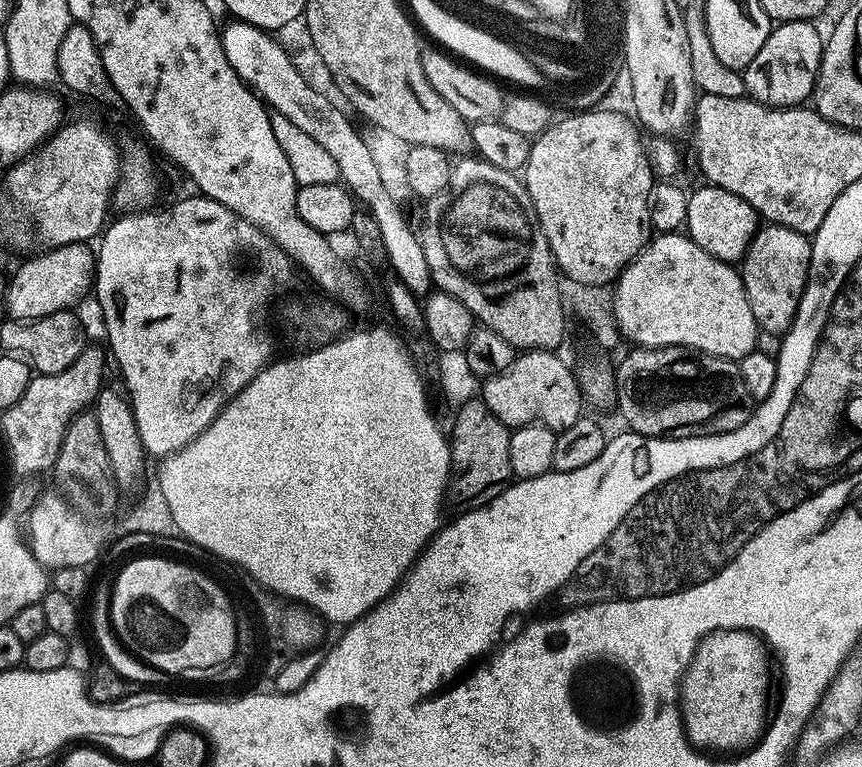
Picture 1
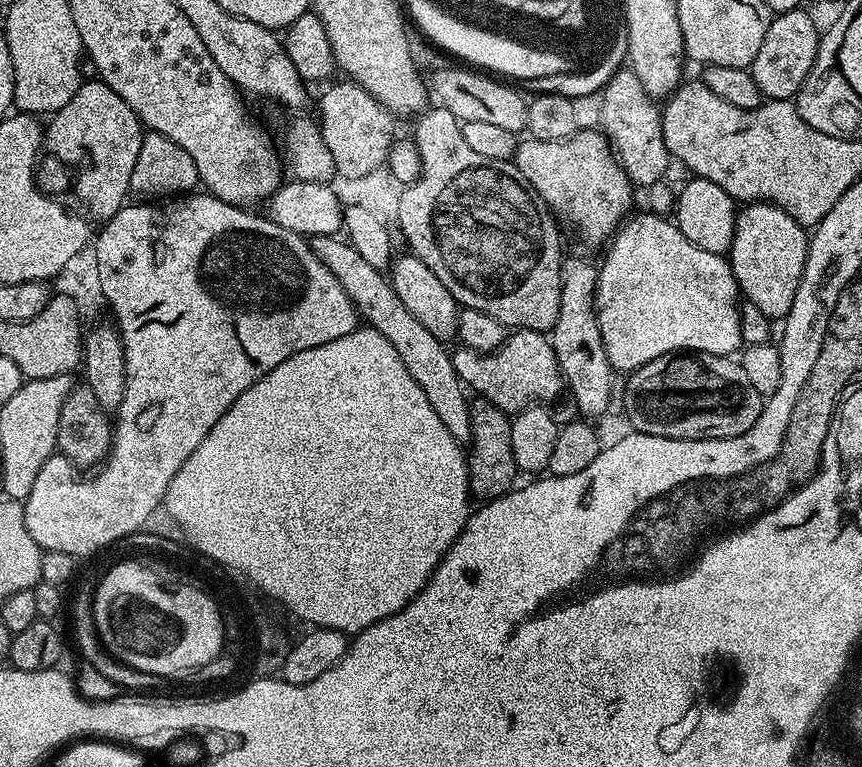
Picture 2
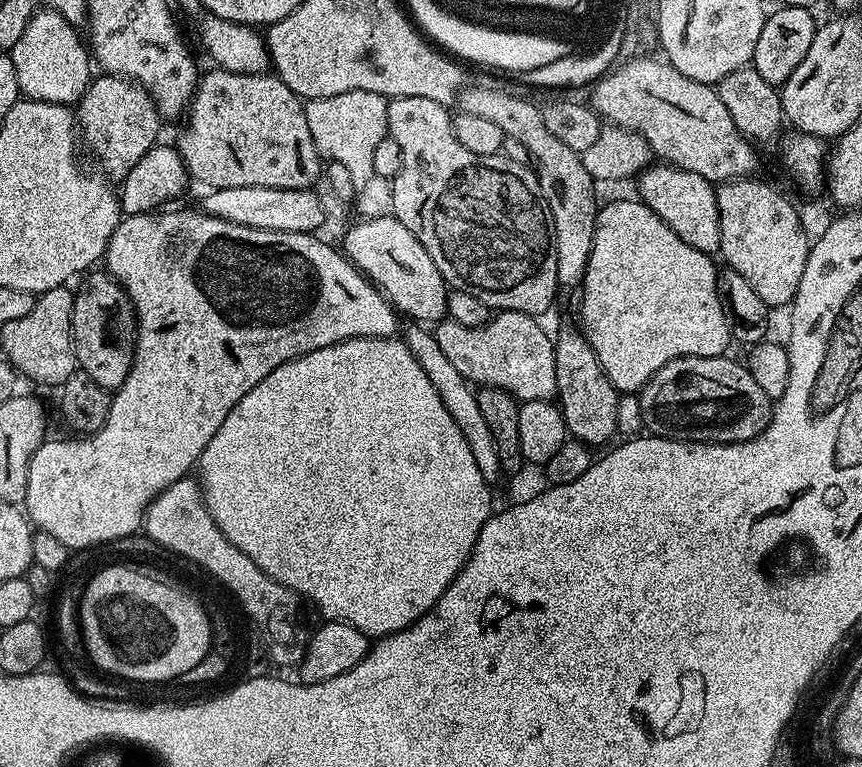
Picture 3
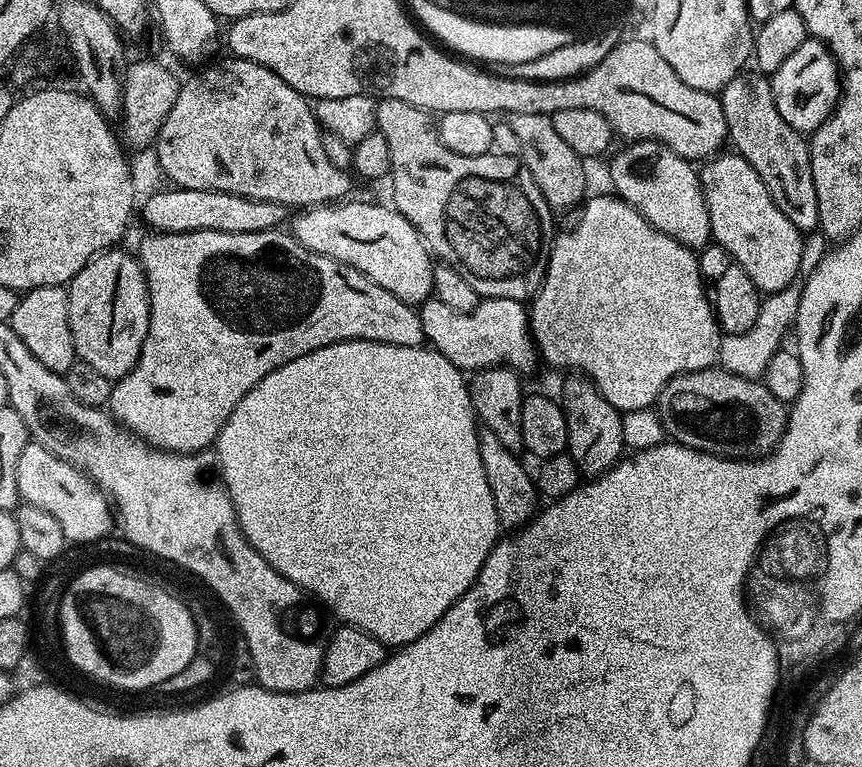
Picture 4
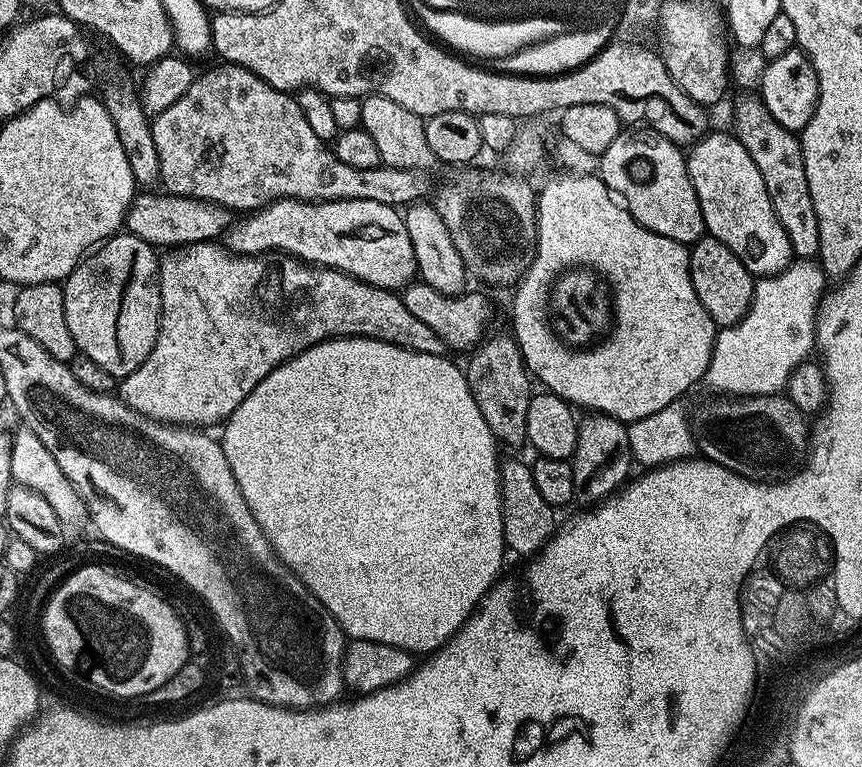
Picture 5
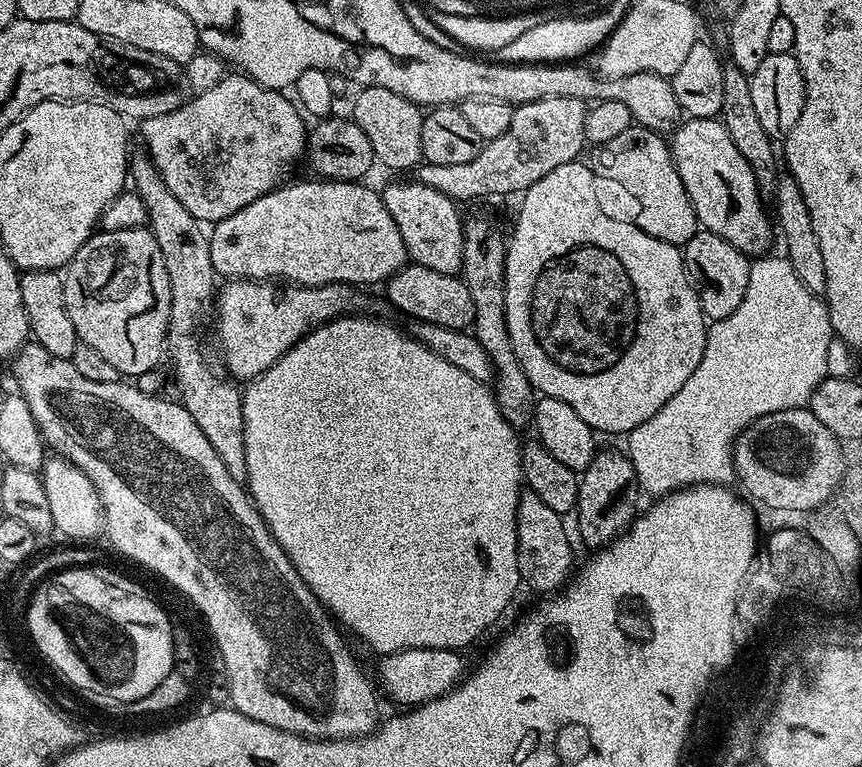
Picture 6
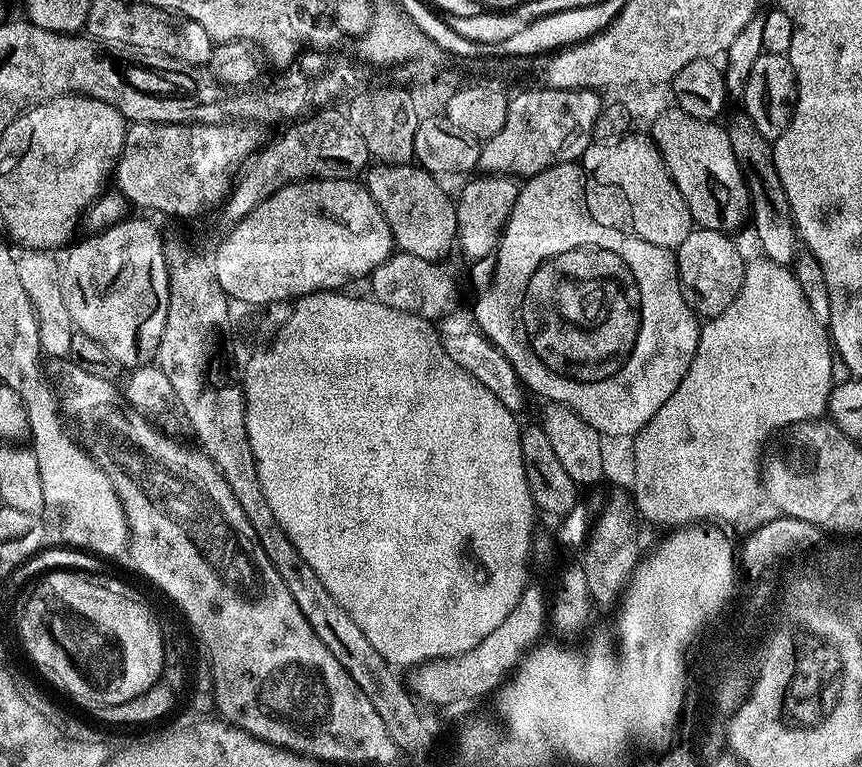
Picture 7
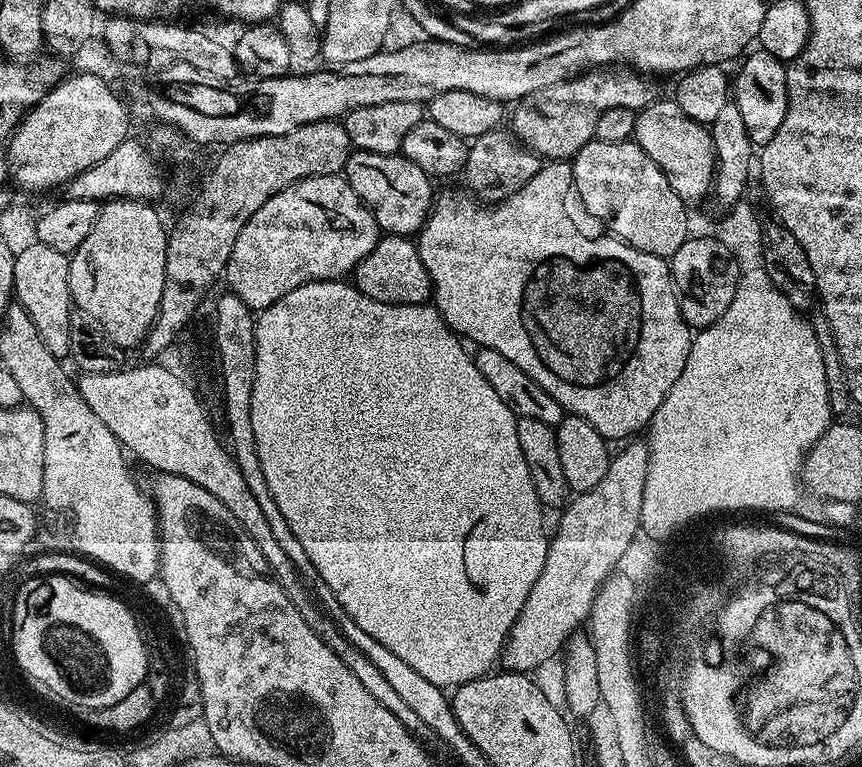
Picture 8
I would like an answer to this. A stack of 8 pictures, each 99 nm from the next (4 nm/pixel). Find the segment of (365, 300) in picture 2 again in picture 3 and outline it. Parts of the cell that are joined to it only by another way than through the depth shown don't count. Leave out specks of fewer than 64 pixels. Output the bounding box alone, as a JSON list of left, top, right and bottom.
[404,324,503,484]

